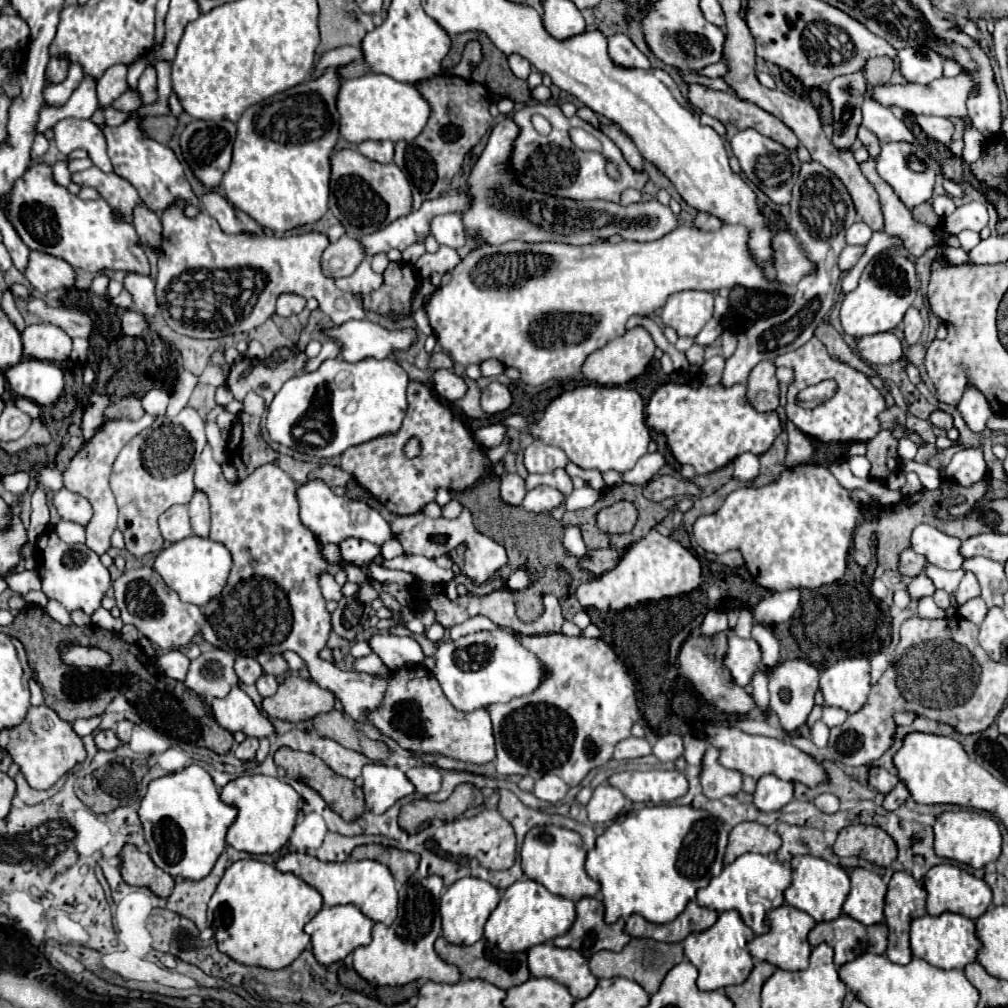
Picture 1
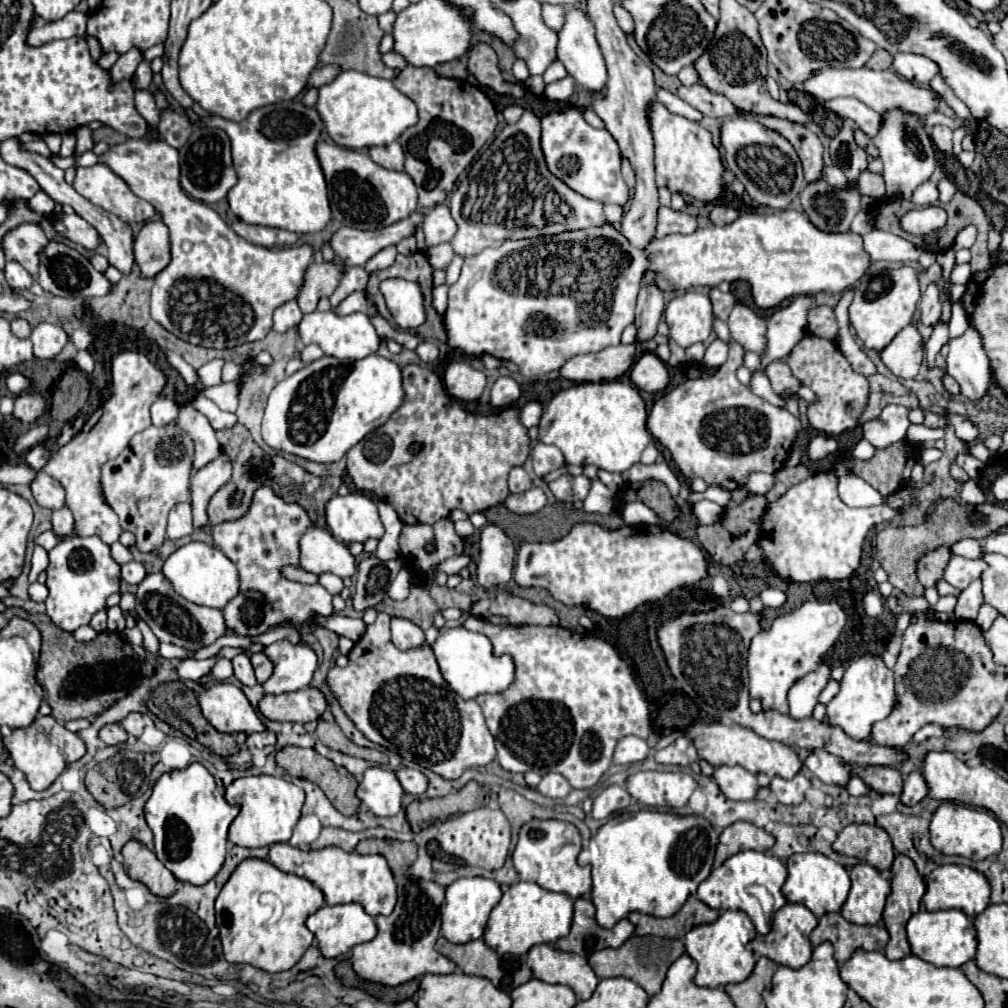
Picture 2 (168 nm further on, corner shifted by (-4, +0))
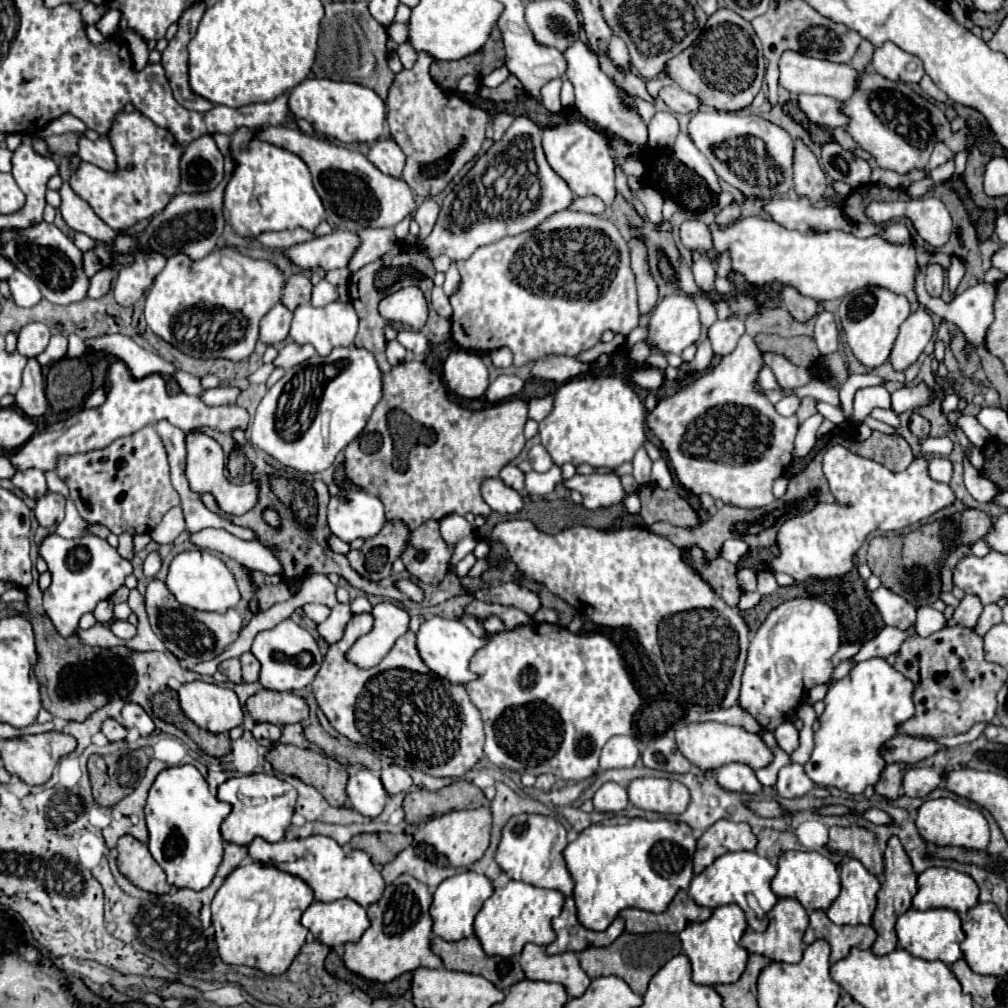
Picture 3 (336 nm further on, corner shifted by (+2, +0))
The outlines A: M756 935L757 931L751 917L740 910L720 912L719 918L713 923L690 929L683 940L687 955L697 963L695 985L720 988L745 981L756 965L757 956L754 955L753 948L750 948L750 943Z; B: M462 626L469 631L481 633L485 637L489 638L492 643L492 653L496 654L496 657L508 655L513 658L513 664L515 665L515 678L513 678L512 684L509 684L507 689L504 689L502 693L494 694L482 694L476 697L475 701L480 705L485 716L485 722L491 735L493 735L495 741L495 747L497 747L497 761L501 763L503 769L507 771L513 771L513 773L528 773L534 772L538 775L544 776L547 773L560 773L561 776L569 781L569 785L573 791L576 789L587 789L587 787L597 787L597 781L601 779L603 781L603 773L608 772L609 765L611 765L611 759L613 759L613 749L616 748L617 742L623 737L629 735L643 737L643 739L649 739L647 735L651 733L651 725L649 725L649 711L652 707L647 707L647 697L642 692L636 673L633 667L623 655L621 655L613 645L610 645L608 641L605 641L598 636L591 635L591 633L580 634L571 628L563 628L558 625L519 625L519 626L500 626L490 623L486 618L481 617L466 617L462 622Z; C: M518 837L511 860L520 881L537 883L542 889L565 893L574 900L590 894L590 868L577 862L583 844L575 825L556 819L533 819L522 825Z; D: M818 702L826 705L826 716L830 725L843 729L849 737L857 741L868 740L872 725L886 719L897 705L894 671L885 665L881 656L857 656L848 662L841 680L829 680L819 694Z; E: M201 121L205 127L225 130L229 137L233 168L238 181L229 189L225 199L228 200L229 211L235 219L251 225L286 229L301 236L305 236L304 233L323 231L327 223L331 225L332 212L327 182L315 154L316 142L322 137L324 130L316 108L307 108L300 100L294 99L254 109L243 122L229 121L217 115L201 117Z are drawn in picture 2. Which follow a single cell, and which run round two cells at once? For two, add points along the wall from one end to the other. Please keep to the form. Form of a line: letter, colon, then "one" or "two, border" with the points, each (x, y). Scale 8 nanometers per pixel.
A: one
B: one
C: one
D: two, border (840, 680), (839, 689), (826, 706)
E: one

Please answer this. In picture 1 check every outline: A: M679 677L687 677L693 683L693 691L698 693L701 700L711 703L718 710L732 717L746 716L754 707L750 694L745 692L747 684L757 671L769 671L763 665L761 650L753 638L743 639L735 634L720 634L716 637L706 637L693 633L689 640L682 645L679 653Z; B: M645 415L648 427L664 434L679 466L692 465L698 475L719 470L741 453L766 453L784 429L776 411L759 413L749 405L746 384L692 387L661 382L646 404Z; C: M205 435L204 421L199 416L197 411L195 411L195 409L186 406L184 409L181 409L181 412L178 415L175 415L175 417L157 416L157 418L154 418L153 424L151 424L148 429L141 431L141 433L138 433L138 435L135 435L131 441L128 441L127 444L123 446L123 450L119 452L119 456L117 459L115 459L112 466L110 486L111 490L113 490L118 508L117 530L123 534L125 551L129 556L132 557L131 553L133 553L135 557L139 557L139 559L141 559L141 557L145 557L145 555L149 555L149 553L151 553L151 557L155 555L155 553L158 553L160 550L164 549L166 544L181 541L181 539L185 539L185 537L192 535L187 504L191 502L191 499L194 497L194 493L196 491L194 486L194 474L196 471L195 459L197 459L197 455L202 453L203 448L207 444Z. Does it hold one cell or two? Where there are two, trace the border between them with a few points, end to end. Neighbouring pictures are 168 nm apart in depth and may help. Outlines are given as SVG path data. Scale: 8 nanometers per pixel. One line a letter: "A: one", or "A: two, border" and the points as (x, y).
A: two, border (727, 635), (725, 640), (726, 648), (722, 660), (730, 677), (743, 688)
B: one
C: two, border (186, 504), (173, 504), (157, 519), (160, 535), (166, 543)

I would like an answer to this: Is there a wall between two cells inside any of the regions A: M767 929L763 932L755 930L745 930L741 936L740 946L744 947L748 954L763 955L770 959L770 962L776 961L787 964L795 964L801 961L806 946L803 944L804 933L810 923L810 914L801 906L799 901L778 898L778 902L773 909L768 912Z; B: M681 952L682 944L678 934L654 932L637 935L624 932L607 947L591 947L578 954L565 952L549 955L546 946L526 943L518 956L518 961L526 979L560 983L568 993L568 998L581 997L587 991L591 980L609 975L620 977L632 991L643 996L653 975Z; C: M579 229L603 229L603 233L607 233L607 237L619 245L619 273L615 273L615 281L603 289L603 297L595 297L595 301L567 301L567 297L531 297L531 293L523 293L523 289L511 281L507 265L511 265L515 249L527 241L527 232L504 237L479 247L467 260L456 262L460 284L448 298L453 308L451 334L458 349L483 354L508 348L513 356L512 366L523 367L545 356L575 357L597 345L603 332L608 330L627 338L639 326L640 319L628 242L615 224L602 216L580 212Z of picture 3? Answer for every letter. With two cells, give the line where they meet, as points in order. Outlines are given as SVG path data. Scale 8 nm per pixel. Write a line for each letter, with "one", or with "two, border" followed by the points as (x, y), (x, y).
A: one
B: two, border (578, 954), (577, 958), (580, 967), (591, 979)
C: one

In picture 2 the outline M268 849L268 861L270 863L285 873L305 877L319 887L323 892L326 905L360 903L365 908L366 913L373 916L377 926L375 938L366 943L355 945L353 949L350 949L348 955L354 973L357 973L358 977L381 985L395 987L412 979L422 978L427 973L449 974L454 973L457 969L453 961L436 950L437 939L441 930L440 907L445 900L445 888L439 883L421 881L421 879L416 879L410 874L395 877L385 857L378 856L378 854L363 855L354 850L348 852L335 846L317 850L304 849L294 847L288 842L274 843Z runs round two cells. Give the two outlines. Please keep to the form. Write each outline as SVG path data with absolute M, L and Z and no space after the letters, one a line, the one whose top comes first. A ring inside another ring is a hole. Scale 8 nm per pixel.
M288 842L269 846L268 861L285 873L305 877L321 889L326 905L360 903L366 913L374 917L389 915L397 904L397 889L394 873L387 860L378 854L363 855L357 851L345 851L341 847L329 846L313 850L294 847Z
M404 874L395 877L397 904L391 914L374 917L377 926L375 938L350 949L348 959L354 973L367 981L395 987L427 973L454 973L456 965L436 950L440 936L440 907L445 900L445 888L435 881L421 881Z

